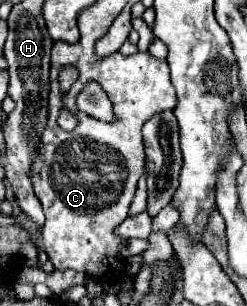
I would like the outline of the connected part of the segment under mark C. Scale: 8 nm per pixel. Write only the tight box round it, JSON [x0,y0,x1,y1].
[35,41,175,279]

